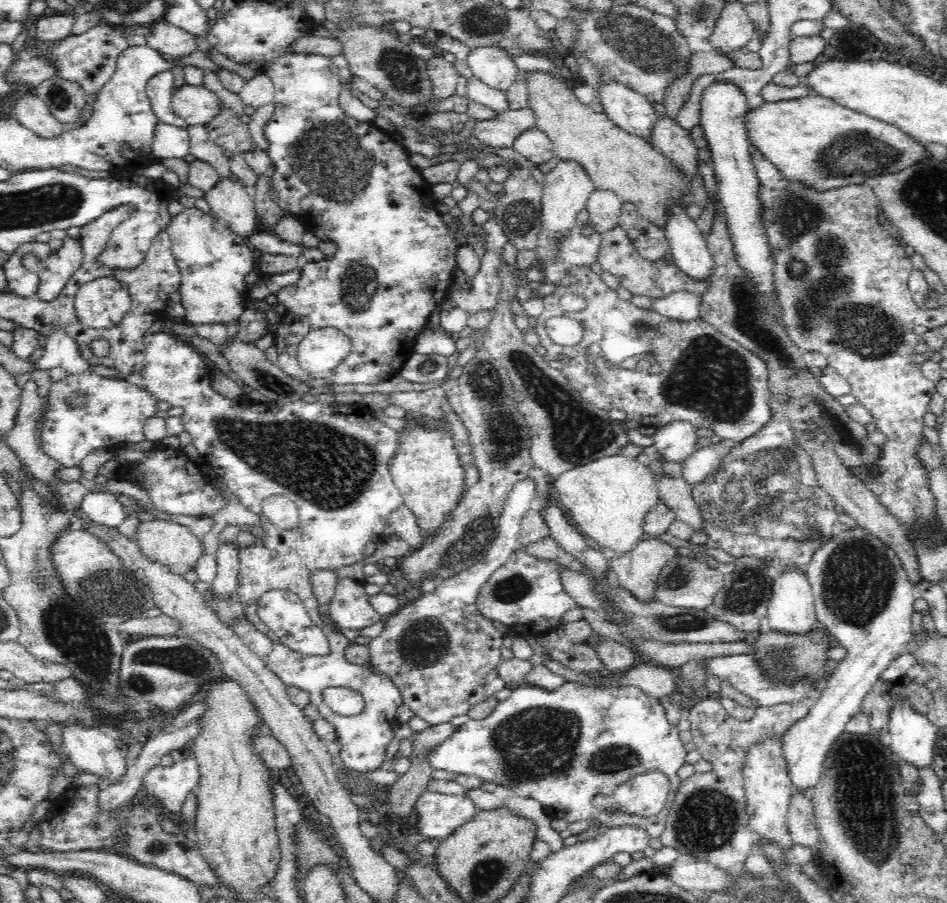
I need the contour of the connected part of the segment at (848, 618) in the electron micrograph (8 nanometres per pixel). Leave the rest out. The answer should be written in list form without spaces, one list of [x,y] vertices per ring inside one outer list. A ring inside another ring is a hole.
[[[835,521],[831,537],[814,551],[805,575],[815,598],[815,611],[820,626],[832,633],[837,645],[846,649],[846,656],[839,662],[836,672],[828,678],[822,696],[812,703],[813,707],[808,716],[792,724],[781,737],[790,780],[794,787],[807,792],[818,782],[831,744],[844,732],[847,722],[855,716],[864,696],[871,691],[872,685],[890,666],[890,662],[902,655],[907,644],[913,639],[911,618],[916,595],[913,591],[914,585],[908,579],[898,553],[870,531],[862,527],[842,530],[840,524],[840,521]]]

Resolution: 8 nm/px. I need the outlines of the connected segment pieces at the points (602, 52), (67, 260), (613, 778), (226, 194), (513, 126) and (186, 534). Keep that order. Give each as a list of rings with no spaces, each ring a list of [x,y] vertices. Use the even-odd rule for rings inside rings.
[[[614,3],[610,11],[595,9],[592,15],[581,17],[581,32],[573,54],[585,52],[596,65],[606,65],[608,71],[628,87],[644,95],[650,102],[663,104],[667,82],[685,68],[691,52],[688,38],[684,38],[671,18],[650,12],[646,7]]]
[[[66,237],[58,252],[51,252],[45,259],[26,254],[24,265],[40,276],[39,287],[35,290],[42,302],[52,302],[60,294],[67,278],[81,264],[81,244],[78,237]]]
[[[540,679],[534,684],[523,683],[516,686],[510,695],[505,699],[500,701],[494,712],[488,716],[488,718],[483,718],[482,720],[472,720],[469,719],[465,724],[456,728],[454,734],[450,738],[446,738],[440,746],[436,746],[430,754],[428,754],[428,759],[430,759],[430,765],[432,768],[437,768],[440,770],[447,770],[454,774],[463,774],[464,776],[475,776],[481,781],[493,782],[496,785],[502,785],[506,788],[510,788],[516,792],[518,796],[525,796],[528,798],[534,798],[544,805],[544,808],[550,813],[552,818],[564,818],[566,822],[578,822],[578,820],[588,820],[588,818],[598,818],[598,820],[603,824],[603,826],[620,826],[622,823],[636,823],[636,825],[644,826],[648,829],[649,834],[652,838],[660,837],[662,831],[665,827],[665,820],[667,819],[668,812],[672,805],[674,804],[674,798],[676,798],[676,792],[678,792],[679,786],[681,784],[681,779],[678,777],[678,770],[686,764],[686,756],[688,751],[684,748],[684,742],[680,740],[680,730],[668,722],[666,717],[665,707],[660,703],[659,700],[654,700],[646,693],[643,693],[640,689],[634,686],[624,686],[624,688],[593,688],[588,686],[581,686],[577,683],[572,682],[561,682],[556,690],[552,690],[550,685],[547,683],[546,679]],[[656,769],[660,771],[670,779],[670,790],[668,792],[668,798],[666,800],[665,807],[655,815],[644,816],[638,813],[626,813],[626,811],[620,811],[620,809],[614,808],[598,808],[593,805],[592,797],[598,793],[606,793],[609,795],[613,788],[624,782],[634,771]]]
[[[220,178],[216,186],[208,190],[203,197],[214,216],[223,221],[230,232],[242,238],[250,237],[258,226],[254,199],[247,191],[242,184]]]
[[[530,105],[496,113],[492,118],[471,124],[477,140],[493,148],[512,148],[515,138],[529,128],[536,127],[536,113]]]
[[[162,519],[139,522],[136,528],[135,543],[143,556],[156,564],[167,566],[174,574],[182,576],[196,569],[198,560],[204,555],[204,542],[188,526]]]

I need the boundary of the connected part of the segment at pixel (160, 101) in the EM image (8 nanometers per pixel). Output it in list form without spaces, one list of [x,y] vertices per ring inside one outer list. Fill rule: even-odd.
[[[168,70],[153,76],[146,85],[152,103],[152,111],[164,124],[187,128],[187,122],[172,111],[172,94],[175,90],[174,75]]]

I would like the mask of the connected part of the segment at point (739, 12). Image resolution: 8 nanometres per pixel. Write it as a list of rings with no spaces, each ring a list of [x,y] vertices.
[[[738,1],[726,2],[724,9],[722,19],[708,39],[706,48],[718,56],[729,57],[732,52],[746,48],[746,44],[752,40],[754,25]]]

